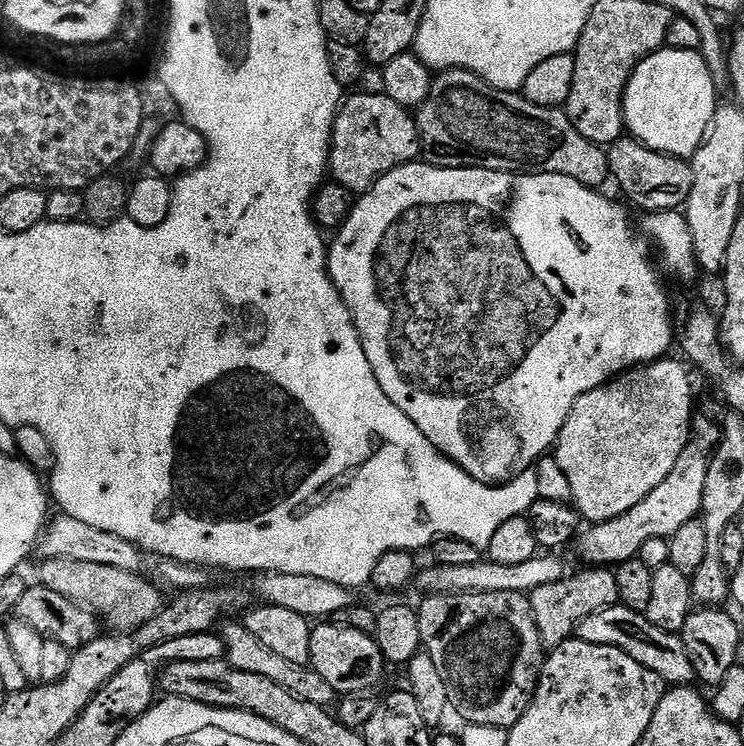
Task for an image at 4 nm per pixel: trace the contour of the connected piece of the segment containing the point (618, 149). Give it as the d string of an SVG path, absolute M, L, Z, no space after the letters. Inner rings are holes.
M635 138L618 139L607 145L606 151L611 179L628 195L629 205L637 204L645 214L675 212L687 205L690 190L694 190L694 174L687 159L656 152Z

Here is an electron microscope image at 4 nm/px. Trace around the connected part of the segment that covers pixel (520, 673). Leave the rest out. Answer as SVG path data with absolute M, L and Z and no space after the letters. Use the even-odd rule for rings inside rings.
M433 592L423 599L418 604L422 648L442 673L451 711L457 712L464 724L513 728L532 701L546 659L546 649L534 622L531 599L523 592Z

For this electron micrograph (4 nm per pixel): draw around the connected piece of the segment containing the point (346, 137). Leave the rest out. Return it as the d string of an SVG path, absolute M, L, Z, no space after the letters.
M379 91L359 92L341 103L332 127L332 148L328 152L331 179L353 194L367 192L390 170L419 161L422 156L415 115Z

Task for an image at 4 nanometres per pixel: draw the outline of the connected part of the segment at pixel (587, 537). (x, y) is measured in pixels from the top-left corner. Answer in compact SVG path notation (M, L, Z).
M693 415L692 435L689 436L688 444L682 450L674 470L666 474L662 486L654 486L654 490L646 494L646 498L642 498L638 506L626 510L626 514L610 518L601 524L592 524L579 533L574 548L580 551L581 558L585 560L583 563L588 566L615 566L637 559L642 545L650 542L650 538L667 540L674 534L674 530L697 519L701 515L700 507L706 490L708 461L716 453L721 435L722 428L717 421L715 424L708 416Z

